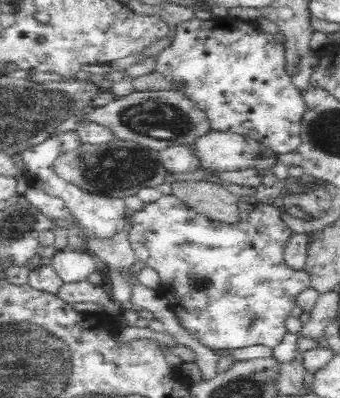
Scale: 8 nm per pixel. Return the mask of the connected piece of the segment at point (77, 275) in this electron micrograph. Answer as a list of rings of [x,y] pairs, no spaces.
[[[58,249],[51,259],[52,268],[65,283],[86,280],[96,270],[96,260],[86,250]]]

